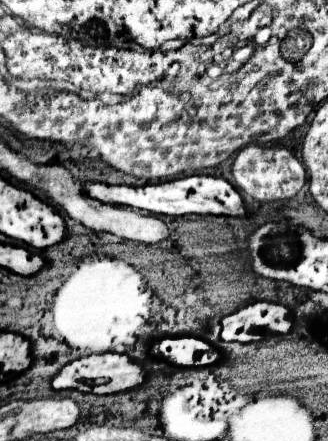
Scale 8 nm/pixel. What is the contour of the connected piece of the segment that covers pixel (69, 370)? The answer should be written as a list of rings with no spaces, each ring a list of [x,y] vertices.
[[[100,353],[100,355],[88,355],[88,357],[80,357],[74,359],[70,363],[66,363],[54,377],[52,377],[52,387],[54,389],[78,389],[82,387],[82,391],[94,391],[96,395],[108,395],[108,393],[118,393],[118,391],[130,391],[134,387],[138,387],[144,381],[144,369],[134,363],[130,357],[124,357],[120,353]]]

